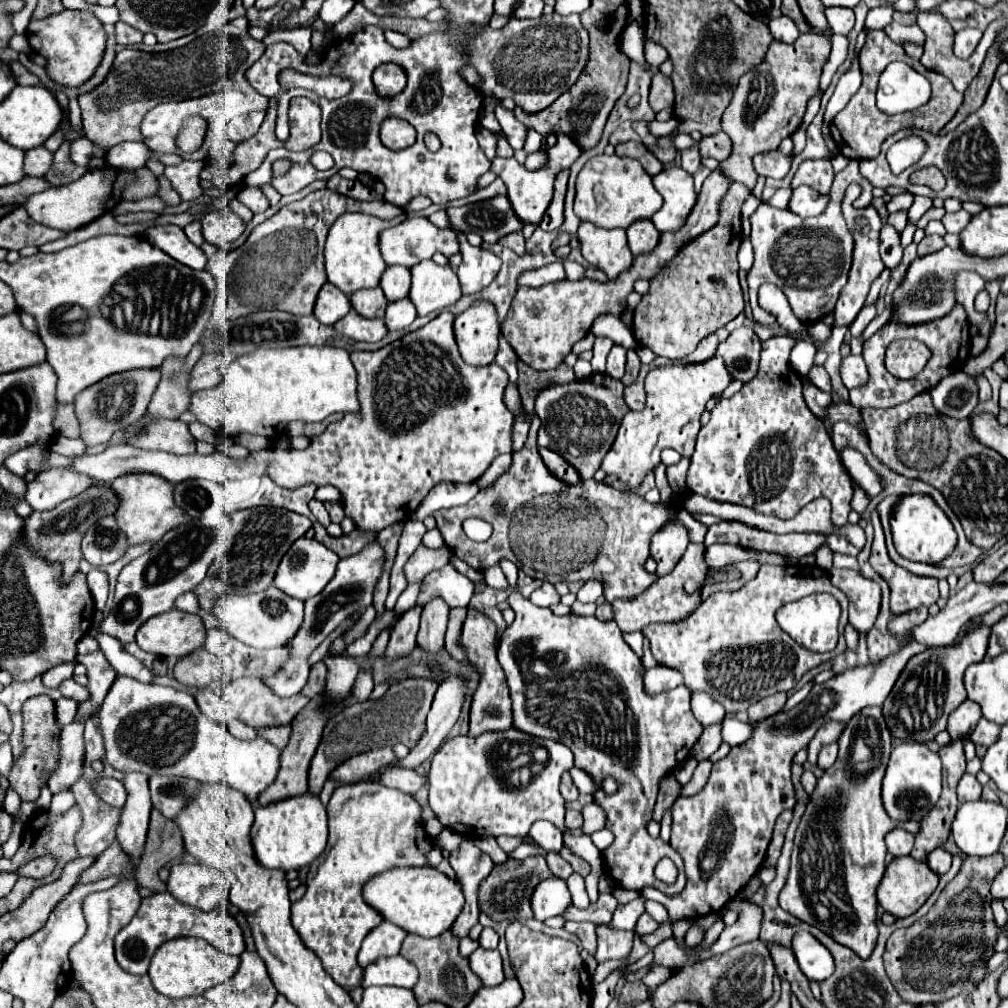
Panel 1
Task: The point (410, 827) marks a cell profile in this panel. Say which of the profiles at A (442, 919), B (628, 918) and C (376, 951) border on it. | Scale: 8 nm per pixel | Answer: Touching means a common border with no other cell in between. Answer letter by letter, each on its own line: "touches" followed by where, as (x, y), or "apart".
A: touches (380, 873)
B: apart
C: touches (361, 944)

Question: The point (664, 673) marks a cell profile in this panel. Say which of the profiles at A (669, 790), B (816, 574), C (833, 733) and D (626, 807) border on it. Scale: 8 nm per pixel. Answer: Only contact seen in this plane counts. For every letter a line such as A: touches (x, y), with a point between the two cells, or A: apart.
A: apart
B: touches (674, 669)
C: apart
D: touches (658, 693)

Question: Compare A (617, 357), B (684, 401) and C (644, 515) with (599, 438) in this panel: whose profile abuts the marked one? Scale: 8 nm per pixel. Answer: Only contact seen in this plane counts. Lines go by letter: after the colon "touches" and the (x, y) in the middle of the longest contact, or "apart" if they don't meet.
A: touches (612, 377)
B: touches (614, 439)
C: touches (538, 429)

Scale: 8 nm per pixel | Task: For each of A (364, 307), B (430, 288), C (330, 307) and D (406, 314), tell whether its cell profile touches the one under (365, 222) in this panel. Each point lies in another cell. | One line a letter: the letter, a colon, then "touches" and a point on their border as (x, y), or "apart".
A: touches (362, 288)
B: apart
C: touches (338, 288)
D: apart

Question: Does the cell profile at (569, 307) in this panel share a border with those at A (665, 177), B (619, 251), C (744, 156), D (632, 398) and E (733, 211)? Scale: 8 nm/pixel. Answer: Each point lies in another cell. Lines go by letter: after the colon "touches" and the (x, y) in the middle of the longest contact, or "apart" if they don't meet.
A: touches (685, 220)
B: touches (623, 270)
C: touches (724, 174)
D: apart
E: touches (698, 235)

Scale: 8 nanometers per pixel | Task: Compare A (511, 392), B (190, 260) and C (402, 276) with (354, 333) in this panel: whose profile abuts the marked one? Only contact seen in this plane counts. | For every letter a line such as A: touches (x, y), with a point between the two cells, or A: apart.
A: apart
B: apart
C: apart

